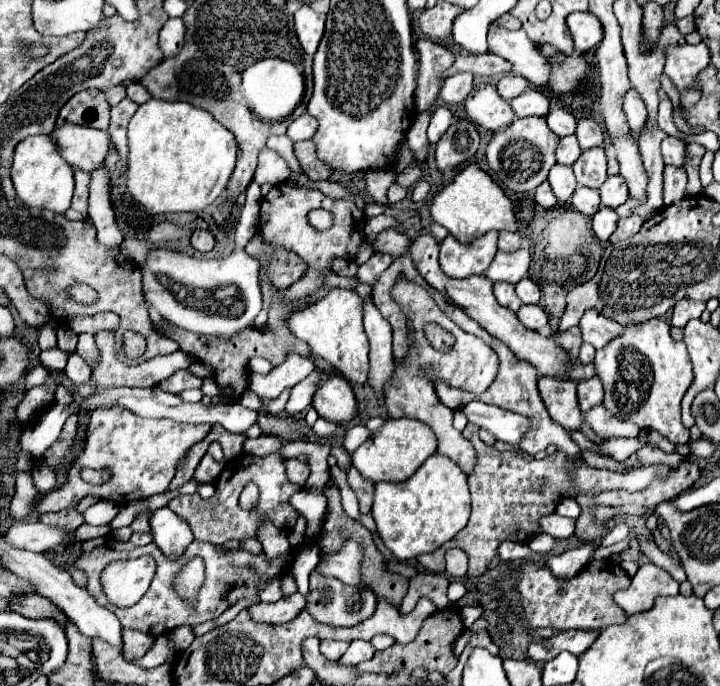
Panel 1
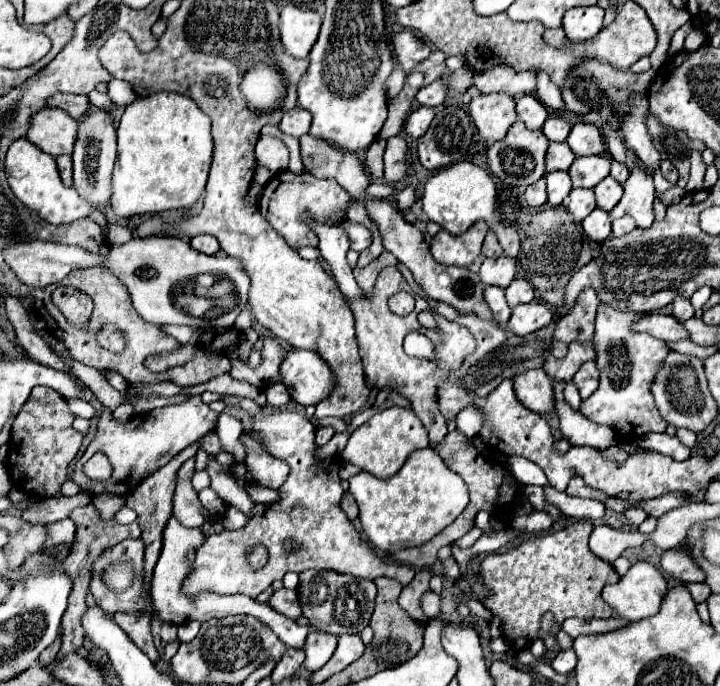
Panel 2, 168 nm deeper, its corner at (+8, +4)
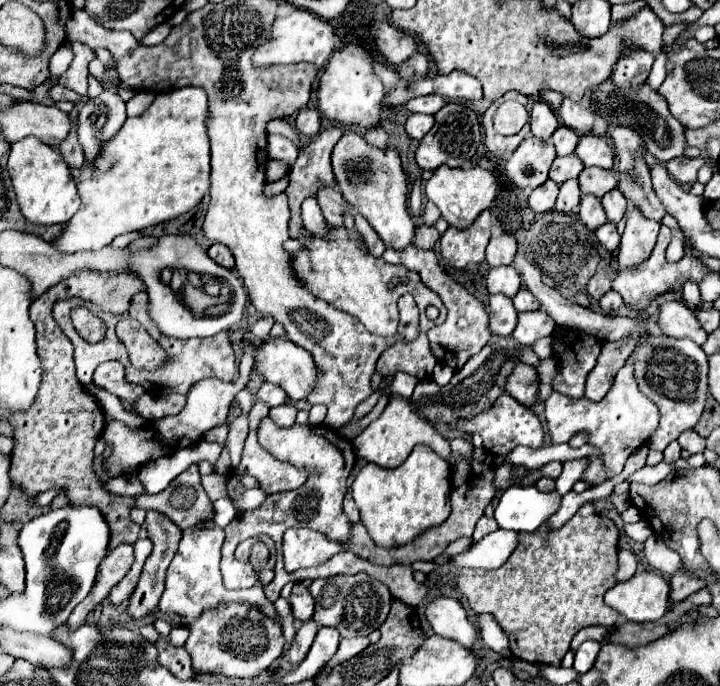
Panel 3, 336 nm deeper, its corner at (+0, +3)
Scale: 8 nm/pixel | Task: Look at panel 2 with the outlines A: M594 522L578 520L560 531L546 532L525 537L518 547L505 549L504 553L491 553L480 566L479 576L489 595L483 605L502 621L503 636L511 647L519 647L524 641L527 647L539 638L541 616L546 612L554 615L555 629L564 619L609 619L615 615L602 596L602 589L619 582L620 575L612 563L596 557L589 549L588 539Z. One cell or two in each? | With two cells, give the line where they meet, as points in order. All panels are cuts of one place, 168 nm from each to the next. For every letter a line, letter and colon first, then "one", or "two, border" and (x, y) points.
A: one

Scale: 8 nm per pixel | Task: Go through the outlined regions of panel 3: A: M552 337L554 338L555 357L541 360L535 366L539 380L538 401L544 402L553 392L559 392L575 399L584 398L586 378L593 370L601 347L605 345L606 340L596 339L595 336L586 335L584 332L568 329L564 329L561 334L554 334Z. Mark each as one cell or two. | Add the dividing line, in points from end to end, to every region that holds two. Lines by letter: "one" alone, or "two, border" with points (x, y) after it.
A: two, border (555, 357), (557, 360), (556, 371), (551, 381), (554, 391)

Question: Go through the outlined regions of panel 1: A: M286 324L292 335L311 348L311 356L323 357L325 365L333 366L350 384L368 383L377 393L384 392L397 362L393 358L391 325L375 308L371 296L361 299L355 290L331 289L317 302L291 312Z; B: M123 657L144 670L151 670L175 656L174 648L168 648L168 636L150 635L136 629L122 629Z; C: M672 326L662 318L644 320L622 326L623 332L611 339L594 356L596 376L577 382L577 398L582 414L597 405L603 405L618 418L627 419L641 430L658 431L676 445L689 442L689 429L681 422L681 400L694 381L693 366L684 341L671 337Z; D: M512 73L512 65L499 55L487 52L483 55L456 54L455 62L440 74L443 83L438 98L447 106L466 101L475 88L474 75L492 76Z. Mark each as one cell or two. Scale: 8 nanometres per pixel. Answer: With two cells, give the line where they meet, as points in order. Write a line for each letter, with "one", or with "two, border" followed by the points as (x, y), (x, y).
A: two, border (362, 299), (363, 329), (369, 344), (368, 382)
B: two, border (156, 636), (150, 649), (131, 661)
C: two, border (596, 375), (602, 382), (602, 403)
D: two, border (473, 75), (468, 71), (461, 71), (447, 76), (443, 80)

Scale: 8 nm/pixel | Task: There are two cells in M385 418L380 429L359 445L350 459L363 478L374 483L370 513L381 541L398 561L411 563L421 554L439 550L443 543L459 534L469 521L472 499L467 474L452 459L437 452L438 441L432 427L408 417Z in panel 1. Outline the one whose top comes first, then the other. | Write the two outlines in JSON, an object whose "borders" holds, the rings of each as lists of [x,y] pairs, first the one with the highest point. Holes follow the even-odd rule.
{"borders":[[[[408,417],[385,418],[385,423],[380,429],[367,438],[365,443],[359,445],[350,458],[352,466],[357,468],[363,478],[371,480],[372,483],[405,481],[429,456],[437,452],[437,436],[427,423]]],[[[435,452],[409,479],[374,483],[370,513],[385,547],[398,561],[411,563],[419,555],[439,550],[443,543],[455,538],[467,525],[471,510],[467,474],[452,459]]]]}

